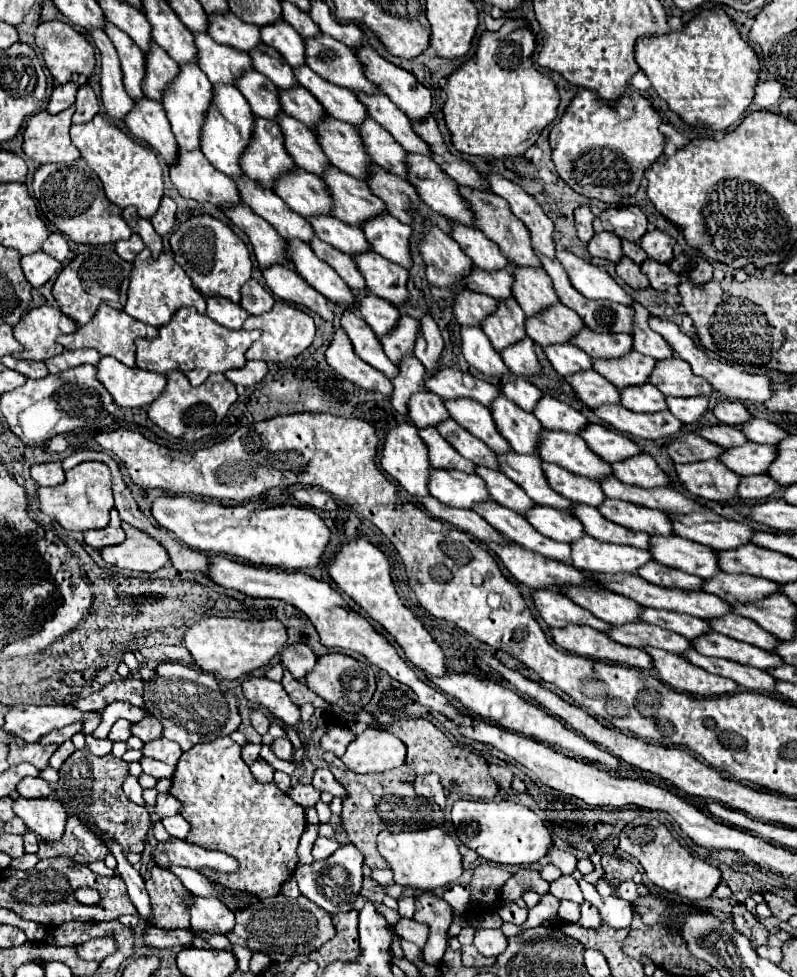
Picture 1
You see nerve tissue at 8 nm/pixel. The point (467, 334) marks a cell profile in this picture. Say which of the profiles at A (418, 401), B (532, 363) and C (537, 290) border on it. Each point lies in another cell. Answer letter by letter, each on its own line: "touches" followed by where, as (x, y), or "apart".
A: apart
B: touches (503, 362)
C: apart

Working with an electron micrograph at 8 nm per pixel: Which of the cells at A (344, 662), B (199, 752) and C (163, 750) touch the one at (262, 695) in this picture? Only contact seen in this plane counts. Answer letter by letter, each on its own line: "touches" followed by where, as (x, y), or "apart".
A: apart
B: apart
C: apart

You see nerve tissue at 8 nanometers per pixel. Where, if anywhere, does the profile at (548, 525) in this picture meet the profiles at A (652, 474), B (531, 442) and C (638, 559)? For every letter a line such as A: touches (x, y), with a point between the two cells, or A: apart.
A: apart
B: apart
C: touches (577, 539)

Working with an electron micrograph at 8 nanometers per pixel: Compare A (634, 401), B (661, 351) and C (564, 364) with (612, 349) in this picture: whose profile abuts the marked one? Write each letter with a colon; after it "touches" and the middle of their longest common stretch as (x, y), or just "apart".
A: apart
B: touches (632, 341)
C: touches (580, 348)

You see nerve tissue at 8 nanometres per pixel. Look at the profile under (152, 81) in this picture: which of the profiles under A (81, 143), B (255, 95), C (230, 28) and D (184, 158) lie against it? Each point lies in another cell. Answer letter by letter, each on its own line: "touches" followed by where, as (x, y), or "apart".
A: apart
B: apart
C: apart
D: apart

